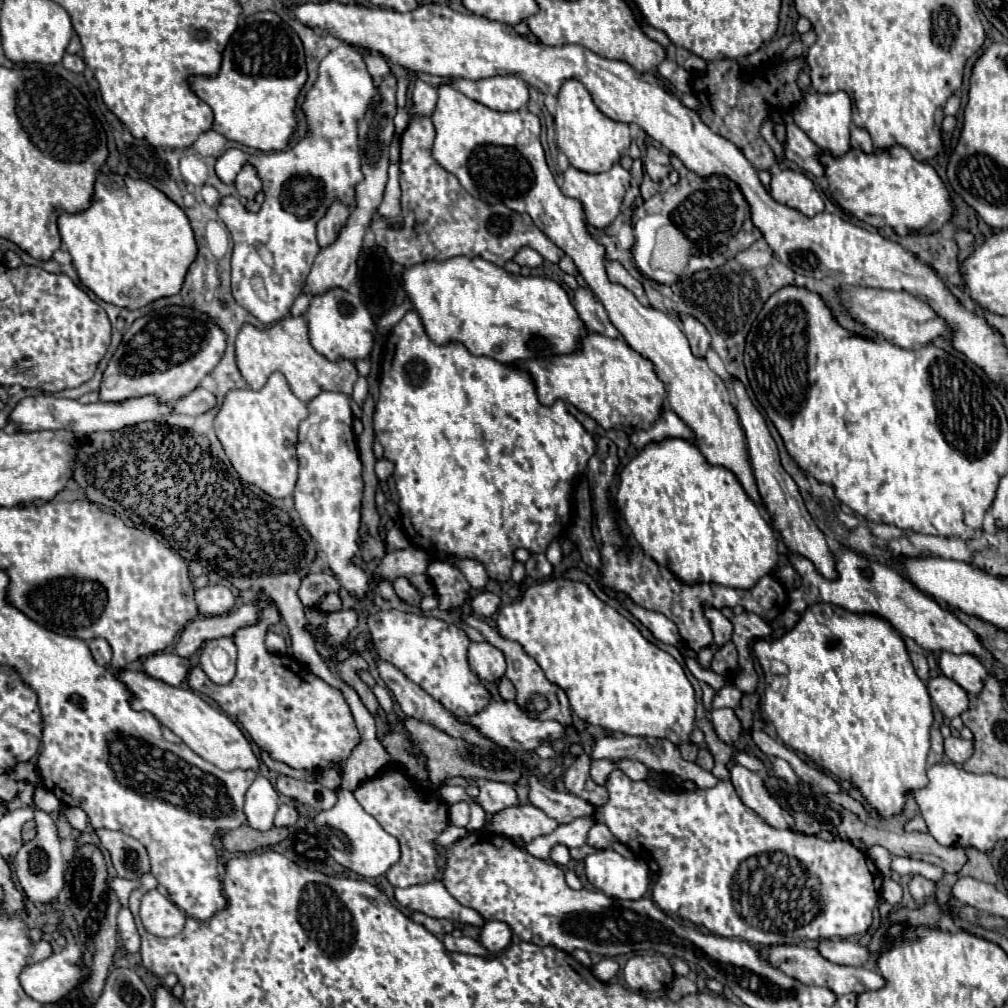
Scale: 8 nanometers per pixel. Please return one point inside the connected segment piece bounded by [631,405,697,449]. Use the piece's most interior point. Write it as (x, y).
(668, 424)

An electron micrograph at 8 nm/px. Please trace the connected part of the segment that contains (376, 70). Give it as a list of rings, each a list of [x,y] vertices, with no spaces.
[[[365,57],[365,63],[367,63],[367,67],[369,67],[369,73],[371,73],[371,77],[373,77],[375,87],[379,89],[381,81],[383,81],[383,79],[387,77],[387,73],[389,73],[389,65],[385,63],[385,59],[369,59],[369,57]]]

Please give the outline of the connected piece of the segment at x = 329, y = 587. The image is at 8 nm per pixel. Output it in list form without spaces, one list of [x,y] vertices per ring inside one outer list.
[[[317,573],[317,575],[307,575],[301,581],[299,587],[299,599],[305,607],[315,607],[327,593],[337,593],[339,591],[339,581],[333,575],[327,573]]]

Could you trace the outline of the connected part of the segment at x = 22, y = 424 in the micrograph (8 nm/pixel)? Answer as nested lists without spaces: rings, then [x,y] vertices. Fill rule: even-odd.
[[[39,395],[39,397],[25,397],[19,401],[19,405],[11,413],[11,421],[21,431],[41,431],[41,429],[67,429],[73,431],[77,437],[91,435],[95,431],[121,431],[129,425],[137,425],[143,421],[155,421],[163,423],[167,415],[173,413],[173,403],[159,401],[157,395],[145,395],[145,397],[133,397],[119,403],[79,403],[73,399],[59,399],[53,395]]]

